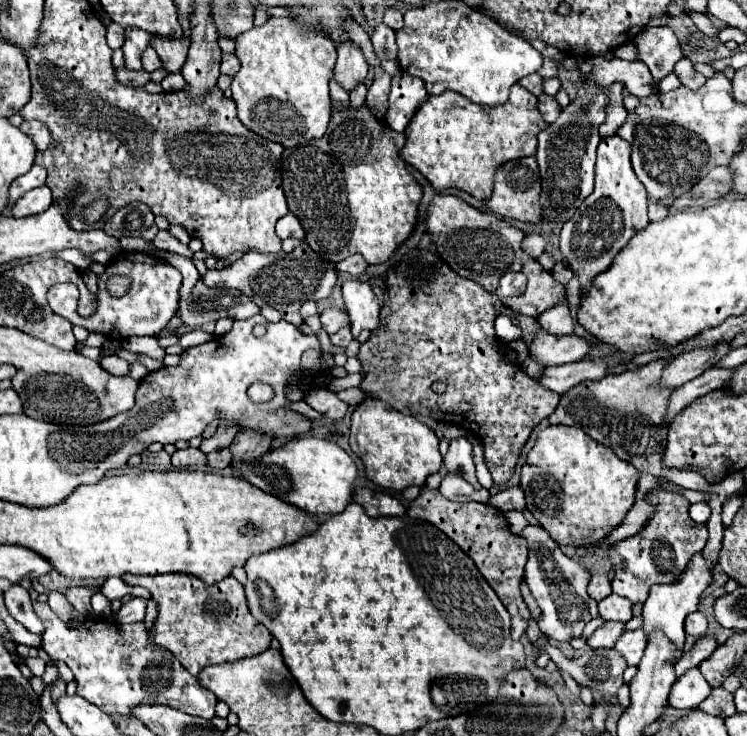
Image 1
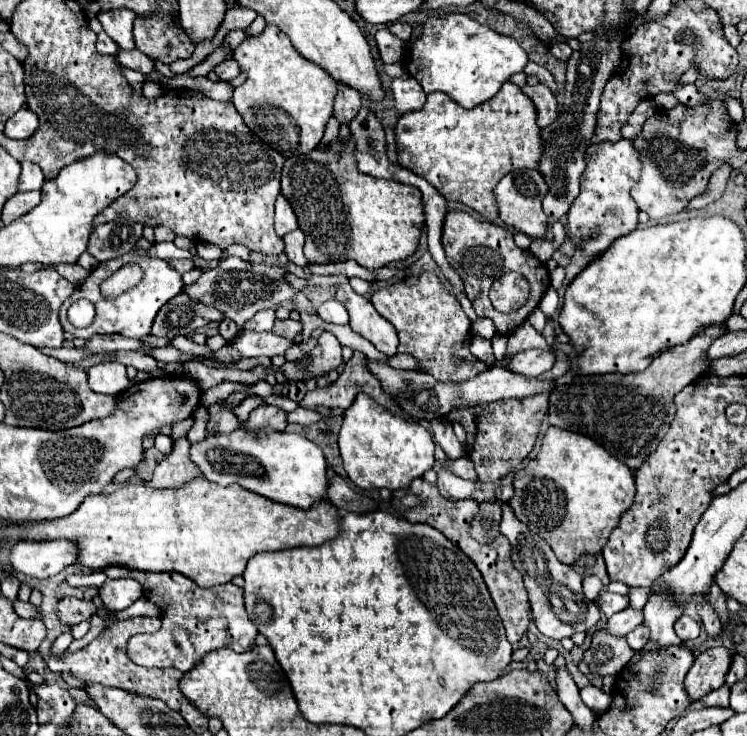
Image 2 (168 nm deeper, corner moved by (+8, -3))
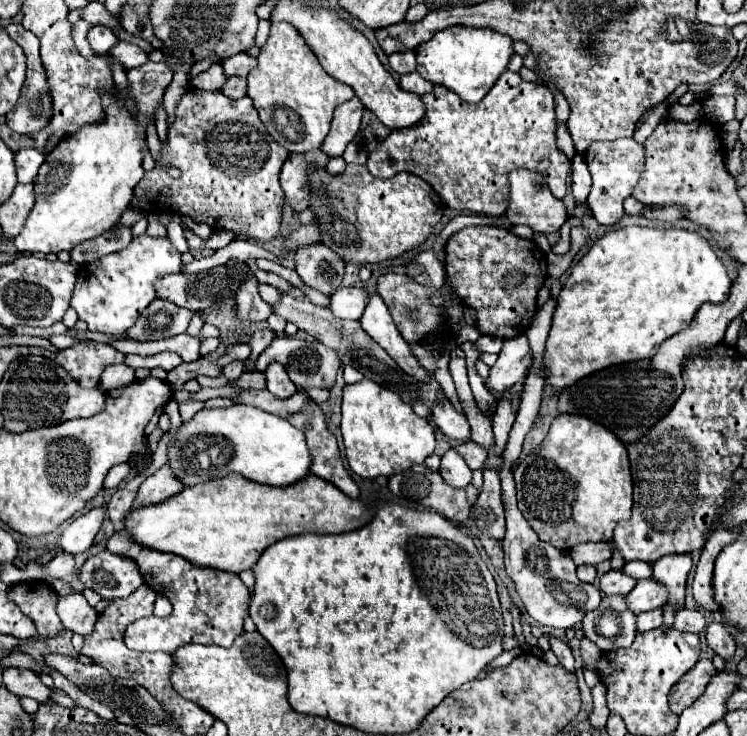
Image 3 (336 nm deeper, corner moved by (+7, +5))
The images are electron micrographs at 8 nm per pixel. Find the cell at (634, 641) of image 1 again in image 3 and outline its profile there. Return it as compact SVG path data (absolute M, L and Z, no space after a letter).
M661 608L643 612L643 614L637 616L637 630L639 632L649 632L649 630L659 628L661 626L661 618L663 618L663 610Z

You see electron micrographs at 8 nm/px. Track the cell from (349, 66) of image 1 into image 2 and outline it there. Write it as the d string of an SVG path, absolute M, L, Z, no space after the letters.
M338 84L338 96L334 100L334 116L340 124L350 124L350 120L356 116L356 110L360 110L362 100L360 92L356 92L350 86Z

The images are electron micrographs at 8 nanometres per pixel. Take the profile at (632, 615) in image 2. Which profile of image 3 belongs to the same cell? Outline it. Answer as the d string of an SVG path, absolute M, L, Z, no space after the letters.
M653 578L637 582L637 586L627 596L627 608L633 614L661 608L661 602L665 602L665 590L661 590L661 586L653 582Z

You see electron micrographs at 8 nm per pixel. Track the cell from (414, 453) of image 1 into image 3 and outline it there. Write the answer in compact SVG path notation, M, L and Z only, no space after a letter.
M361 380L343 388L343 418L341 434L349 468L361 478L393 476L413 464L423 464L435 450L433 426L417 416L409 404L401 402L397 394L377 386L373 380Z

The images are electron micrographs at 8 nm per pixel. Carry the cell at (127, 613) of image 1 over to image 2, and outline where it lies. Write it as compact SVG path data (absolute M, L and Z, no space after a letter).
M106 578L106 582L98 588L98 592L104 606L112 612L124 610L138 598L142 598L142 586L132 578L120 578L120 580Z

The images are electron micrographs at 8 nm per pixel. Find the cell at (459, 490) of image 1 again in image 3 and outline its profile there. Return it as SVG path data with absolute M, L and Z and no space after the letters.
M453 448L441 456L439 474L453 488L465 488L471 482L471 468L465 464L465 460Z

